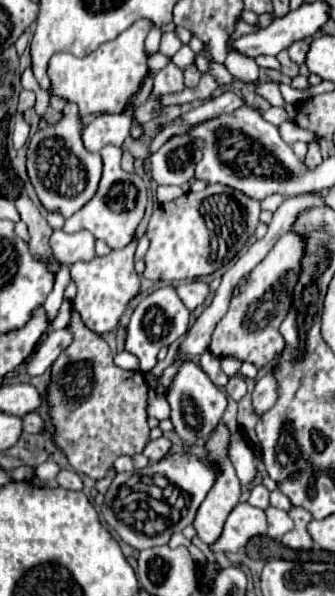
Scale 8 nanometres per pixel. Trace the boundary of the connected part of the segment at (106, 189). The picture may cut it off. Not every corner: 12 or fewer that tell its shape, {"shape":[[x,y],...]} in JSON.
{"shape":[[121,148],[101,150],[97,194],[65,222],[109,248],[133,238],[147,204]]}

